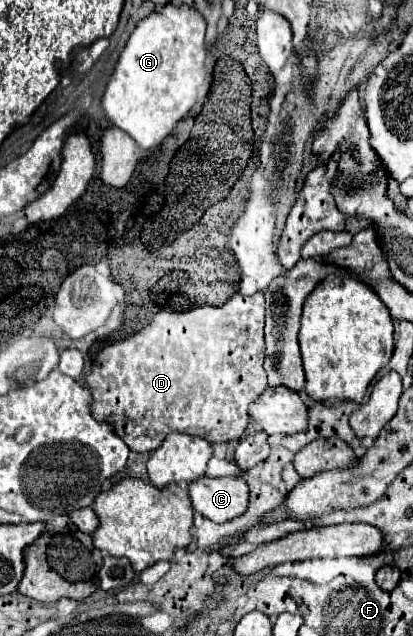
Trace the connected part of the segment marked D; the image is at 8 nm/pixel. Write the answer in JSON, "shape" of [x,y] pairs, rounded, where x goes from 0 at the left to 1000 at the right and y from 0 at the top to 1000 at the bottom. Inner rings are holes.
{"shape":[[[571,461],[542,480],[475,480],[441,492],[392,486],[334,524],[252,546],[232,558],[218,586],[203,593],[223,621],[218,649],[232,662],[271,668],[276,681],[315,703],[315,709],[334,712],[383,706],[397,687],[421,678],[479,684],[508,697],[576,693],[605,662],[596,656],[605,631],[630,624],[649,608],[646,588],[634,577],[642,563],[642,469],[630,462],[591,469]]]}

